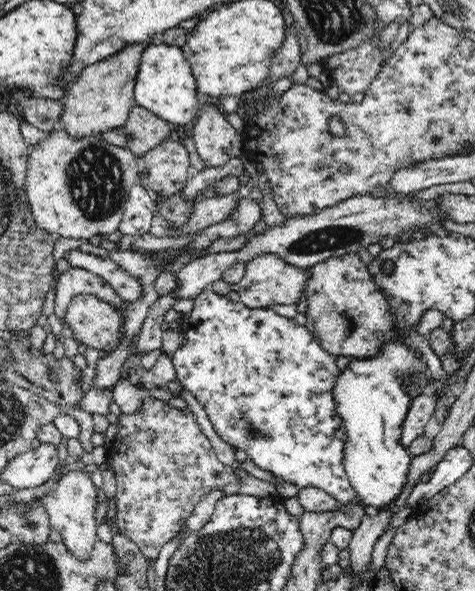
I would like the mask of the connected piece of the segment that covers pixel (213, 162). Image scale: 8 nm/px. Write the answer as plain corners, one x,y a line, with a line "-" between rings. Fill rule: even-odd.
205,104
197,113
192,137
198,155
212,167
222,167
233,157
241,157
242,136
224,118
224,111

